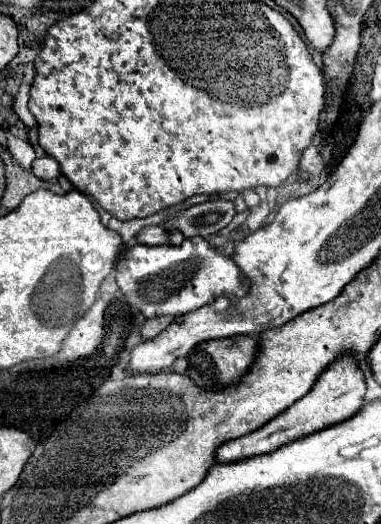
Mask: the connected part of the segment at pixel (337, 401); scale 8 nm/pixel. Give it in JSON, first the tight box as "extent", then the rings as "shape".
{"extent":[215,357,365,463],"shape":[[[341,357],[339,361],[331,363],[331,367],[327,367],[325,373],[321,373],[315,387],[303,399],[295,401],[279,417],[271,419],[267,425],[259,427],[257,431],[249,435],[223,443],[217,449],[215,463],[235,463],[235,461],[243,461],[261,453],[273,453],[275,449],[287,445],[289,441],[297,441],[297,437],[307,437],[315,431],[323,431],[329,425],[337,425],[339,421],[345,421],[347,417],[353,417],[355,413],[359,413],[359,409],[365,405],[363,395],[365,395],[365,381],[355,359]]]}

